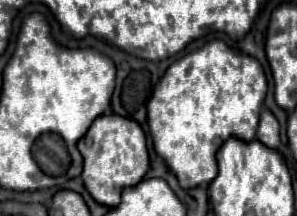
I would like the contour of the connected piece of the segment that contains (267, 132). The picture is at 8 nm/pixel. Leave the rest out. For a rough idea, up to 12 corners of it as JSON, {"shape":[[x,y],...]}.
{"shape":[[269,109],[261,113],[257,141],[279,145],[279,123]]}

